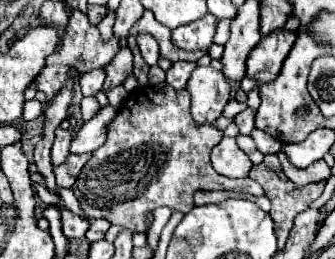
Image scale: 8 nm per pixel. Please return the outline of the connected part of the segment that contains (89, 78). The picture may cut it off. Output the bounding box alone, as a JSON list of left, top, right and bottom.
[80,69,104,95]

